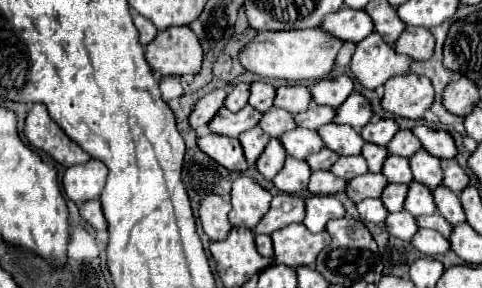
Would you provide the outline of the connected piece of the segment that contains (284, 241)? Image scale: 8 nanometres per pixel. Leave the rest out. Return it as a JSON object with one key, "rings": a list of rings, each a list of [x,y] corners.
{"rings":[[[290,224],[272,234],[274,262],[290,268],[314,264],[318,252],[330,242],[328,232],[312,234],[304,224]]]}

